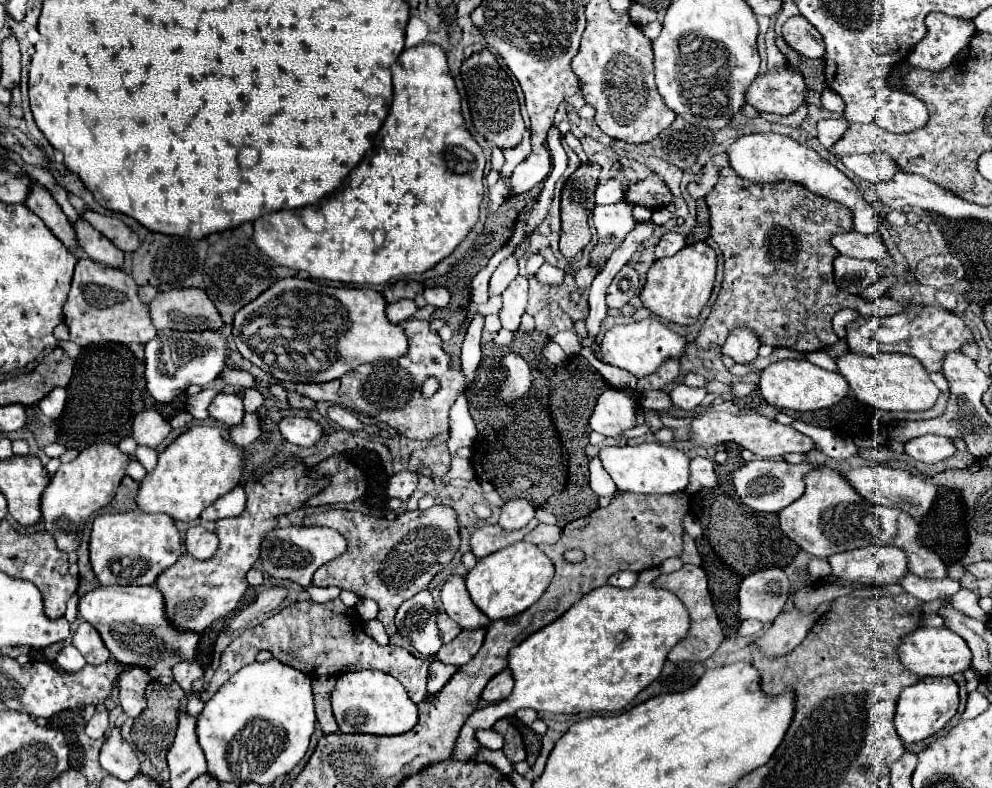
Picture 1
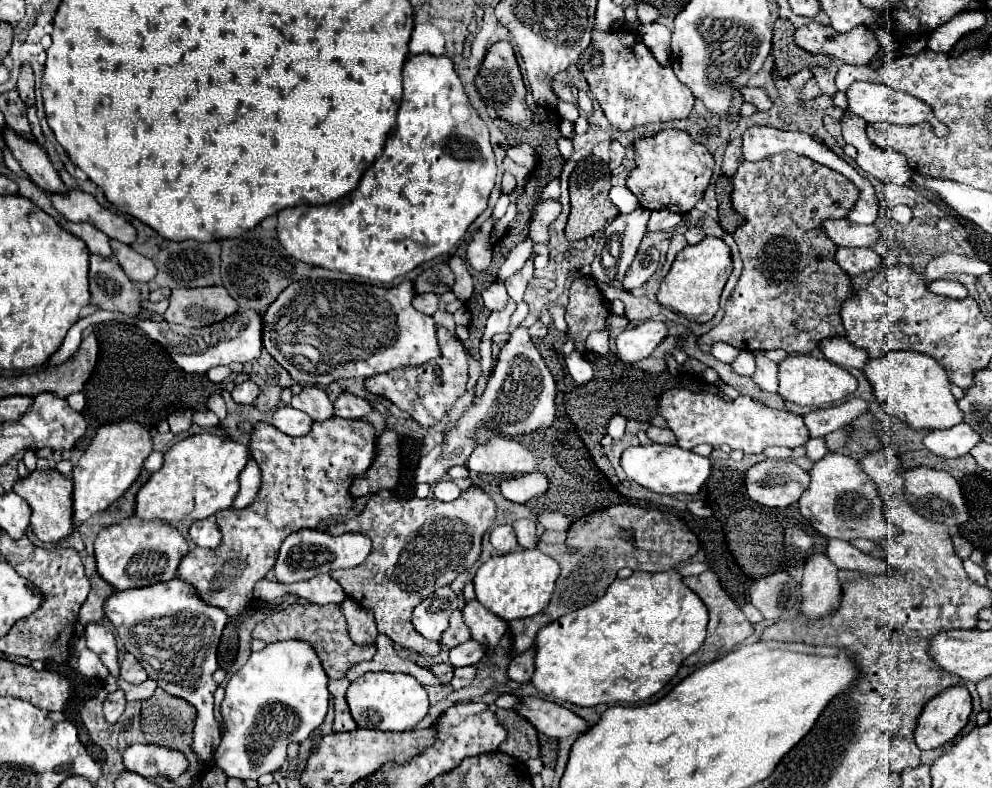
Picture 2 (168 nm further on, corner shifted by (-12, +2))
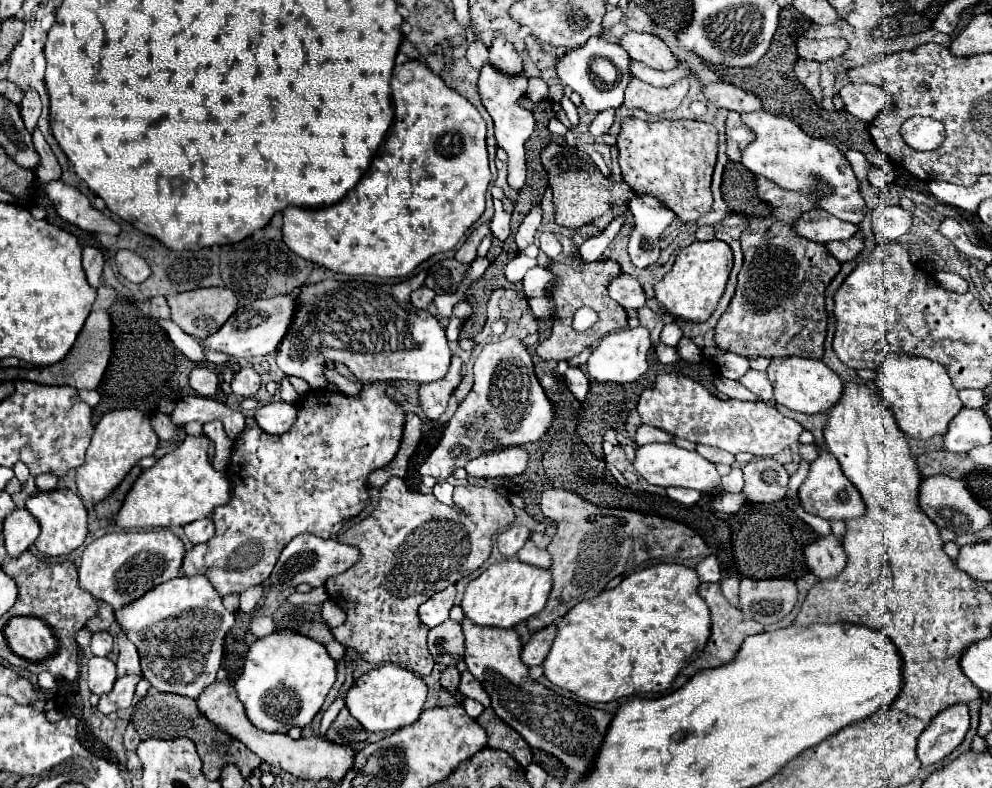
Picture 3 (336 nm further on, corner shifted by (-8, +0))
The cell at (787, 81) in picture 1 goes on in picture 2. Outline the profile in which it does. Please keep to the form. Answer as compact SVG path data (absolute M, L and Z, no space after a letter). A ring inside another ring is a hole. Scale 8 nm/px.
M743 88L741 90L745 102L755 104L759 110L769 110L773 106L773 100L769 98L769 94L763 88Z

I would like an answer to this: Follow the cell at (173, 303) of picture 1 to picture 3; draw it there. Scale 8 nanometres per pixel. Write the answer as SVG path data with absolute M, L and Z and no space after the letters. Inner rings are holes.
M199 288L167 296L171 320L195 338L215 334L223 322L237 310L237 298L227 288Z

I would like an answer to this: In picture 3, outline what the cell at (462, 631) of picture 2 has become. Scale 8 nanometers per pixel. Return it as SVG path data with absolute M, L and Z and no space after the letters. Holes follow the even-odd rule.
M445 620L443 624L431 628L427 646L435 662L445 666L455 666L457 662L463 660L463 654L465 654L461 626L453 620Z

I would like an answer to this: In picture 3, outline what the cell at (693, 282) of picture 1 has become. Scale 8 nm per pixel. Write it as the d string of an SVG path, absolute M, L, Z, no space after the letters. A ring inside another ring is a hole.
M721 240L693 242L691 246L679 252L671 272L665 274L663 280L655 284L655 298L659 306L675 318L687 322L705 322L713 314L713 310L719 304L719 298L725 292L731 268L733 268L733 252L727 242Z

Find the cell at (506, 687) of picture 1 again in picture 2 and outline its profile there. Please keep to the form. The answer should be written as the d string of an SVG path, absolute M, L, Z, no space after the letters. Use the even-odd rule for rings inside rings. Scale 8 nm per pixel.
M529 648L527 652L515 656L507 668L507 678L513 682L519 682L519 684L527 684L535 670L533 654L535 654L535 648Z

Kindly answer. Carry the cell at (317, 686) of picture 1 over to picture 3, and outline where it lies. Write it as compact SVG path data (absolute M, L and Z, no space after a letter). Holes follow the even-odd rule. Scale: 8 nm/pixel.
M347 708L339 712L331 728L327 730L327 740L341 746L355 746L357 742L365 742L367 736L369 736L367 730L349 714Z

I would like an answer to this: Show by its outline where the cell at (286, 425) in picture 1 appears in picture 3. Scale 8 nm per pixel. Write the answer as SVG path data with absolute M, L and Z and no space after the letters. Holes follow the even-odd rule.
M271 402L255 410L255 420L259 428L267 434L283 434L287 432L297 416L297 408L287 402Z

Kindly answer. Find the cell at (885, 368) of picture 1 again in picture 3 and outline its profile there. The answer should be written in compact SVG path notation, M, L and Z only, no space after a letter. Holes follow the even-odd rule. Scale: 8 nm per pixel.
M891 354L876 372L875 385L889 402L899 430L911 434L911 438L929 440L933 436L943 436L949 422L963 408L947 370L937 362L907 354Z

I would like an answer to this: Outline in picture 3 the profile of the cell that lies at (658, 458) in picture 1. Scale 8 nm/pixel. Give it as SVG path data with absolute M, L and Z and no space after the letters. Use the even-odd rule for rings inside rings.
M645 444L641 448L637 448L637 456L635 456L635 472L639 472L649 484L655 486L691 486L691 482L695 482L695 490L713 491L720 476L715 468L715 464L711 464L709 460L705 460L703 456L699 456L695 450L683 450L675 444Z

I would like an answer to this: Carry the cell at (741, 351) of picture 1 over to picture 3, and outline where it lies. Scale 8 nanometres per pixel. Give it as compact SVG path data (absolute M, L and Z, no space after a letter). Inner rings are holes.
M749 370L741 380L739 380L747 390L751 390L759 400L769 402L773 398L773 386L767 380L765 372L757 372L757 370Z

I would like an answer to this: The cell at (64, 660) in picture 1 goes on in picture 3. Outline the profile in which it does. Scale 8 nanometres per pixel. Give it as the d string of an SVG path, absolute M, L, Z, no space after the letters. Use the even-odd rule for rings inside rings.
M93 656L93 658L89 658L87 668L89 668L89 688L91 688L91 692L97 694L97 696L109 694L115 680L117 680L117 668L115 668L113 660Z

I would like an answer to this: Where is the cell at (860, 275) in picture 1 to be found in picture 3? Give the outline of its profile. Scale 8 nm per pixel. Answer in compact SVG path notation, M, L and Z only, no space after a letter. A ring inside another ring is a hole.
M853 236L849 240L835 240L835 242L829 242L825 244L827 250L839 260L839 262L849 262L853 260L861 250L863 250L863 240Z

